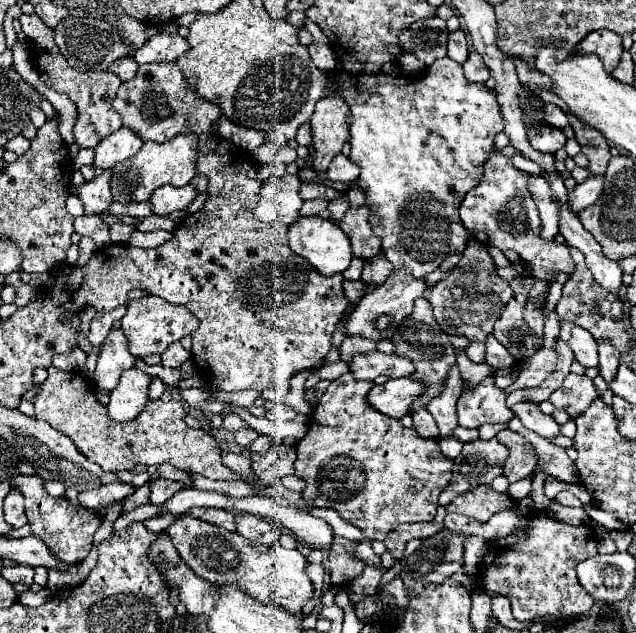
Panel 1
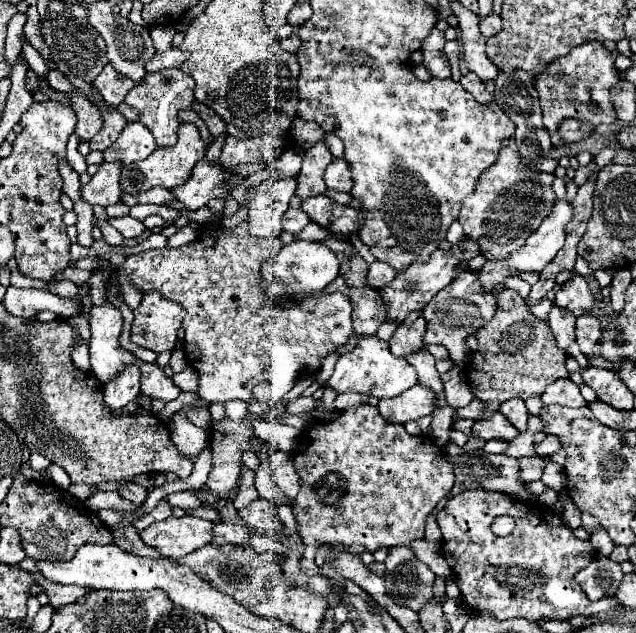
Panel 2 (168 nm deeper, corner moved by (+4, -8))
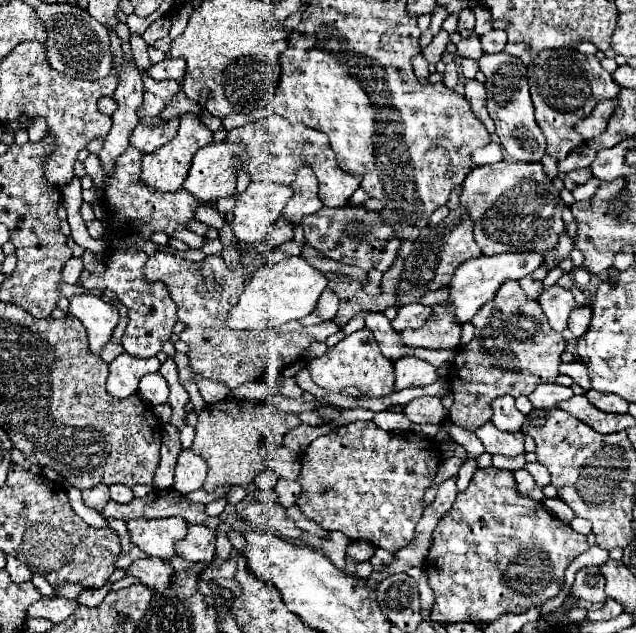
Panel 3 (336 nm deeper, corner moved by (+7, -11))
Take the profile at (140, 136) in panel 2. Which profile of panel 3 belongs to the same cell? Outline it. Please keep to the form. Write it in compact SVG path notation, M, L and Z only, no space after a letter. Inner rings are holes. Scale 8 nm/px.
M174 117L172 121L168 123L162 123L162 125L146 125L146 123L138 123L138 127L134 129L134 135L130 137L130 143L144 151L144 153L152 153L154 149L158 149L160 145L172 141L178 133L178 125L180 125L180 119Z

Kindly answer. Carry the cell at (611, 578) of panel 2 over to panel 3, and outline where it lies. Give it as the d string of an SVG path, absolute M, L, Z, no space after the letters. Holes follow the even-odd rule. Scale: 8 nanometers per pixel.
M582 567L576 573L576 581L572 585L572 595L576 599L584 599L588 603L606 601L604 595L604 575L598 567Z

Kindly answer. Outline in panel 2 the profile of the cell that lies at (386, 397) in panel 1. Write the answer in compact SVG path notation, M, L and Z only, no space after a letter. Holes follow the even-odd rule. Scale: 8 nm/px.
M415 384L407 392L395 398L381 398L377 404L379 414L391 424L405 424L409 420L419 420L421 416L433 414L431 392L421 384Z

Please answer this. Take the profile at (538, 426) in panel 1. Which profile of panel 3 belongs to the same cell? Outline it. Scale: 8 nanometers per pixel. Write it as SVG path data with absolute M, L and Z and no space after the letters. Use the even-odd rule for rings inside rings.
M498 397L490 405L492 417L490 421L500 429L500 431L510 431L516 433L522 429L524 415L514 407L514 397Z

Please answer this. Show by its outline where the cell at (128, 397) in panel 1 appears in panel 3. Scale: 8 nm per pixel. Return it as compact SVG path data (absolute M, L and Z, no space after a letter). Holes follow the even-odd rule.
M126 351L120 353L112 363L108 363L108 381L106 389L110 395L118 399L126 399L138 391L138 383L144 375L160 369L160 361L156 357L134 357Z

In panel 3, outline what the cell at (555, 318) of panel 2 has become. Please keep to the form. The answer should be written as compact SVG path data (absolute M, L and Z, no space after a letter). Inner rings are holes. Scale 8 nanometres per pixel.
M552 285L552 287L542 289L538 303L542 305L542 309L546 313L550 327L556 331L564 331L568 315L576 307L574 295L560 285Z

